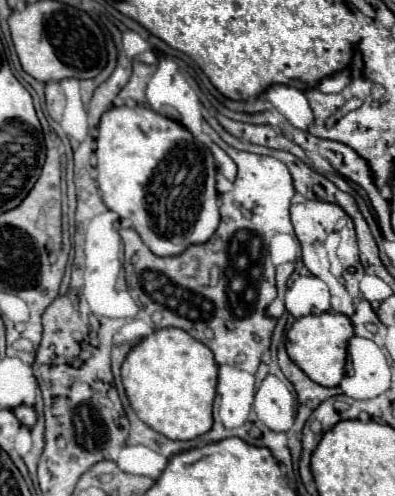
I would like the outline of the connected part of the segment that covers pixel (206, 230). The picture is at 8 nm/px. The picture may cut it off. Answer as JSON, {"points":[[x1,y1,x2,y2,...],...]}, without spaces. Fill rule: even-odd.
{"points":[[112,106,106,110,98,124,96,138,96,182,102,194,104,204,114,210,120,218,132,220,132,228,140,234,144,244,156,256,180,254,190,244,206,242,218,222,218,192,216,192,216,166,208,154,194,154,196,140,194,136,178,122,160,116,148,106]]}

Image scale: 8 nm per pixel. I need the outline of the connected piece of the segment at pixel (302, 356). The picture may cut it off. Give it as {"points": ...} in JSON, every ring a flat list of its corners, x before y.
{"points":[[324,312,324,314,310,314,298,318,290,330,286,332,286,350,292,362,308,374,320,386,338,386,344,376,346,366,346,348,348,340,354,336,354,326,348,316,338,312]]}

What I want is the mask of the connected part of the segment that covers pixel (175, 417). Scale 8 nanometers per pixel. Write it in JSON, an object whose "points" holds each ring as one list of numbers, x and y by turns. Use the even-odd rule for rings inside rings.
{"points":[[160,328,142,338,122,362,128,400,142,422,170,440,192,440,212,428,218,364,206,344,180,328]]}

